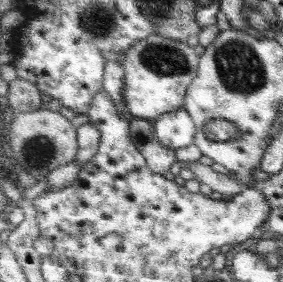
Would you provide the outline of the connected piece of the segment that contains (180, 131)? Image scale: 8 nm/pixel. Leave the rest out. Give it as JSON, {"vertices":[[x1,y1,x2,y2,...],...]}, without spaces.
{"vertices":[[186,107,160,116,155,128,159,140,171,150,191,146,198,135,195,119]]}

